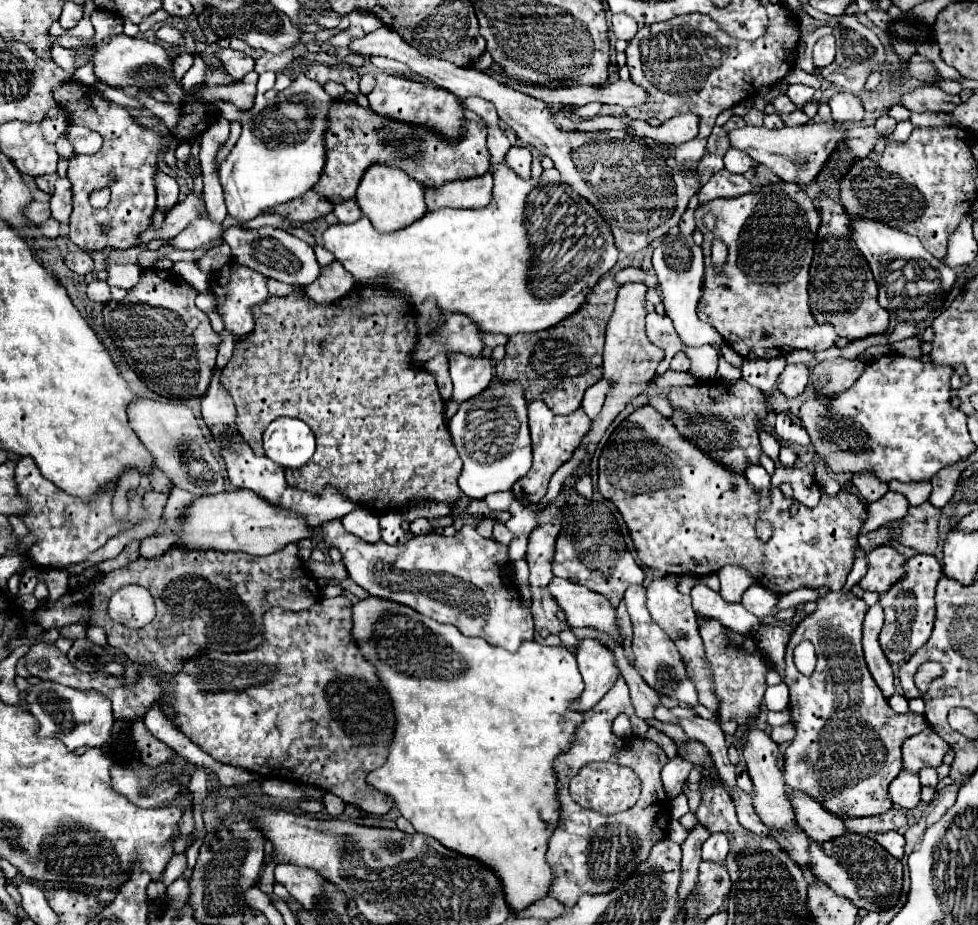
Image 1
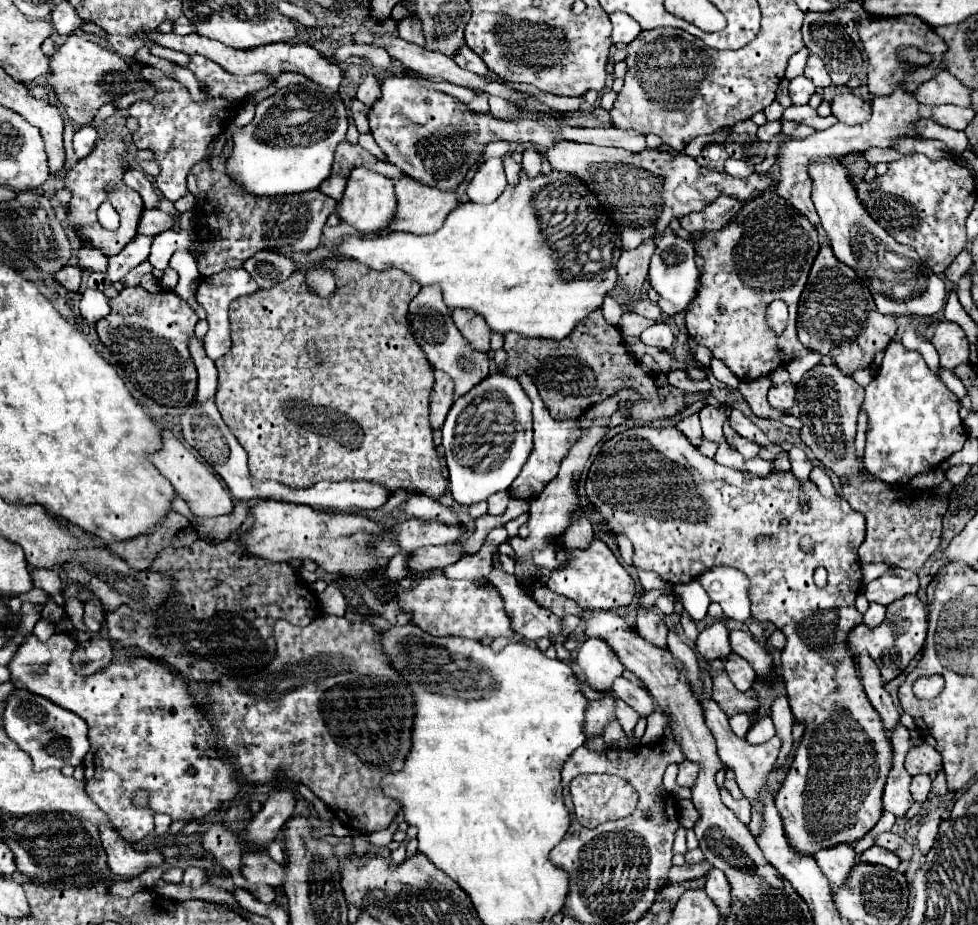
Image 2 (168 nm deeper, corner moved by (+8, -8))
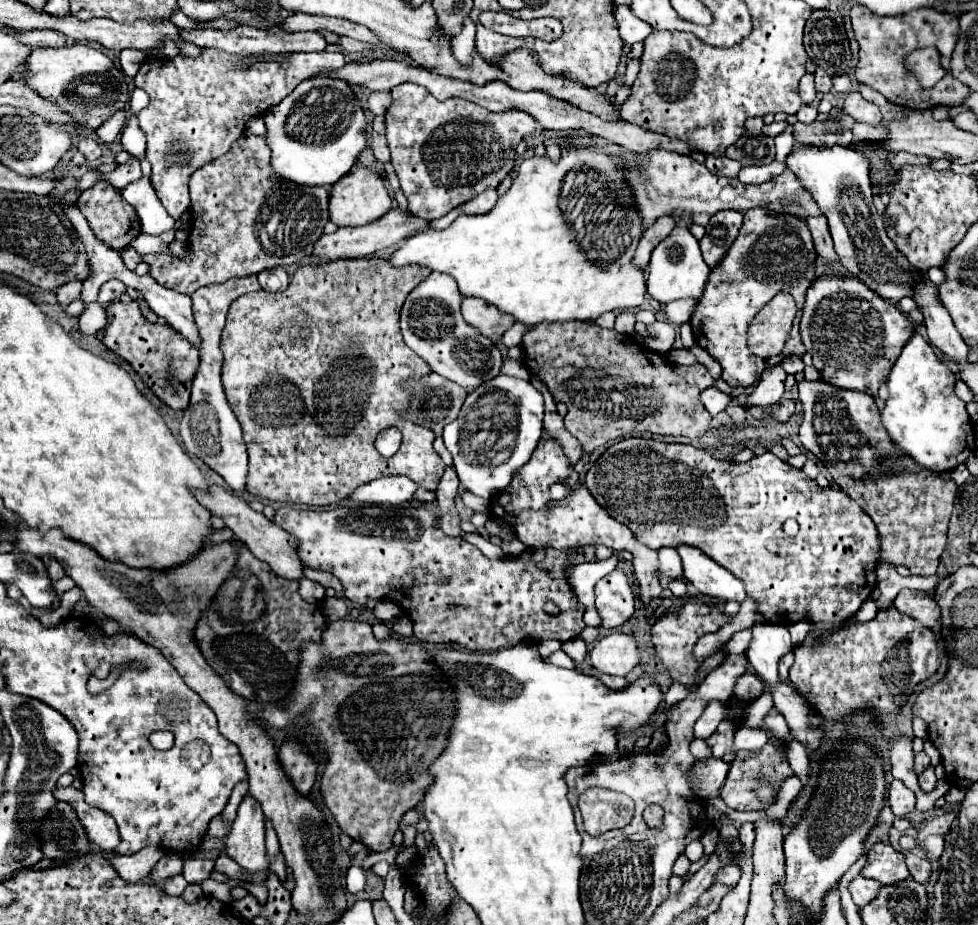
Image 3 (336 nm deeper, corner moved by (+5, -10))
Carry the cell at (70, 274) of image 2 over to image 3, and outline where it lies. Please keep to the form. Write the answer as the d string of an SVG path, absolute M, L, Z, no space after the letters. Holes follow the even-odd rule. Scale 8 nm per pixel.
M69 282L69 284L63 284L61 288L55 290L55 294L57 294L59 304L61 304L63 308L67 308L73 300L79 298L79 294L81 294L81 282Z

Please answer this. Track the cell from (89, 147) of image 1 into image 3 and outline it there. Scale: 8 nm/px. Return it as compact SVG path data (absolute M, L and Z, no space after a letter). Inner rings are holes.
M85 138L85 140L81 140L77 148L79 148L81 154L85 154L87 160L97 160L97 158L101 156L101 148L99 148L99 144L97 144L93 138Z

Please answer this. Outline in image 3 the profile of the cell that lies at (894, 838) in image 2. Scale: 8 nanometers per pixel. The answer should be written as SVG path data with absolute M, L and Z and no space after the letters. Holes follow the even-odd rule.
M905 852L905 862L907 862L907 868L909 868L911 878L915 882L925 884L929 880L929 876L931 876L931 864L925 858L919 858L913 852Z

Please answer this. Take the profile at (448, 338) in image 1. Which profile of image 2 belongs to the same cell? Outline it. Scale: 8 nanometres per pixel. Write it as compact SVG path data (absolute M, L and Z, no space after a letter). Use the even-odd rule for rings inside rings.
M454 310L452 312L454 324L456 328L462 332L462 336L468 340L468 344L480 352L488 352L490 350L490 328L486 326L486 322L482 322L482 318L478 318L478 314L474 314L472 310Z

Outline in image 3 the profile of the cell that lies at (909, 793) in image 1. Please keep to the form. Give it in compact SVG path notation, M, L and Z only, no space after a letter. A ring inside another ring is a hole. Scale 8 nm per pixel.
M893 780L889 786L889 806L895 816L907 816L915 810L915 794L899 780Z

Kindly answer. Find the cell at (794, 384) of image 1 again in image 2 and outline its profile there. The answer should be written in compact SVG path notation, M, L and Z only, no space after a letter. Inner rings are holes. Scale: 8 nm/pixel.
M792 382L780 384L780 386L772 386L770 392L768 392L770 406L780 410L780 412L790 410L792 404L794 404L794 398L796 398L796 386Z

